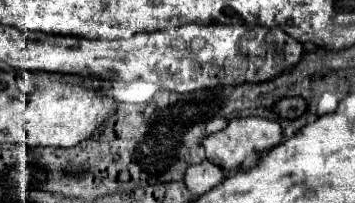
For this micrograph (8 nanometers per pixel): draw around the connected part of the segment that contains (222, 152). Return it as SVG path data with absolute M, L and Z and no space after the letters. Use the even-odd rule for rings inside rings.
M236 118L236 120L230 120L224 130L206 136L202 140L202 146L204 146L204 152L206 152L206 160L210 160L212 164L216 164L216 166L220 166L224 170L234 170L244 162L244 158L274 148L280 142L280 138L282 138L282 128L274 120Z

